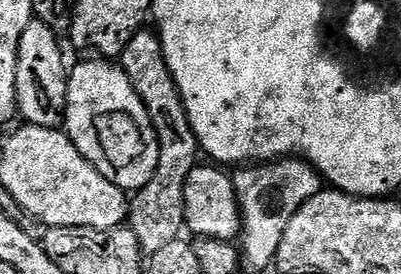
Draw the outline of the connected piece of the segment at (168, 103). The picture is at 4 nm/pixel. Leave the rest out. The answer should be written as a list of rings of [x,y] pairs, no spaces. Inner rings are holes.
[[[143,29],[124,45],[124,53],[120,57],[122,72],[132,81],[140,101],[148,109],[148,117],[152,121],[152,129],[160,145],[160,161],[156,165],[156,173],[152,173],[152,181],[139,191],[133,192],[130,199],[128,226],[136,233],[143,252],[147,256],[156,254],[168,241],[179,238],[186,226],[185,221],[185,182],[194,167],[199,166],[200,148],[198,138],[188,121],[188,113],[182,104],[180,93],[176,89],[176,81],[166,64],[162,40],[153,30]]]

